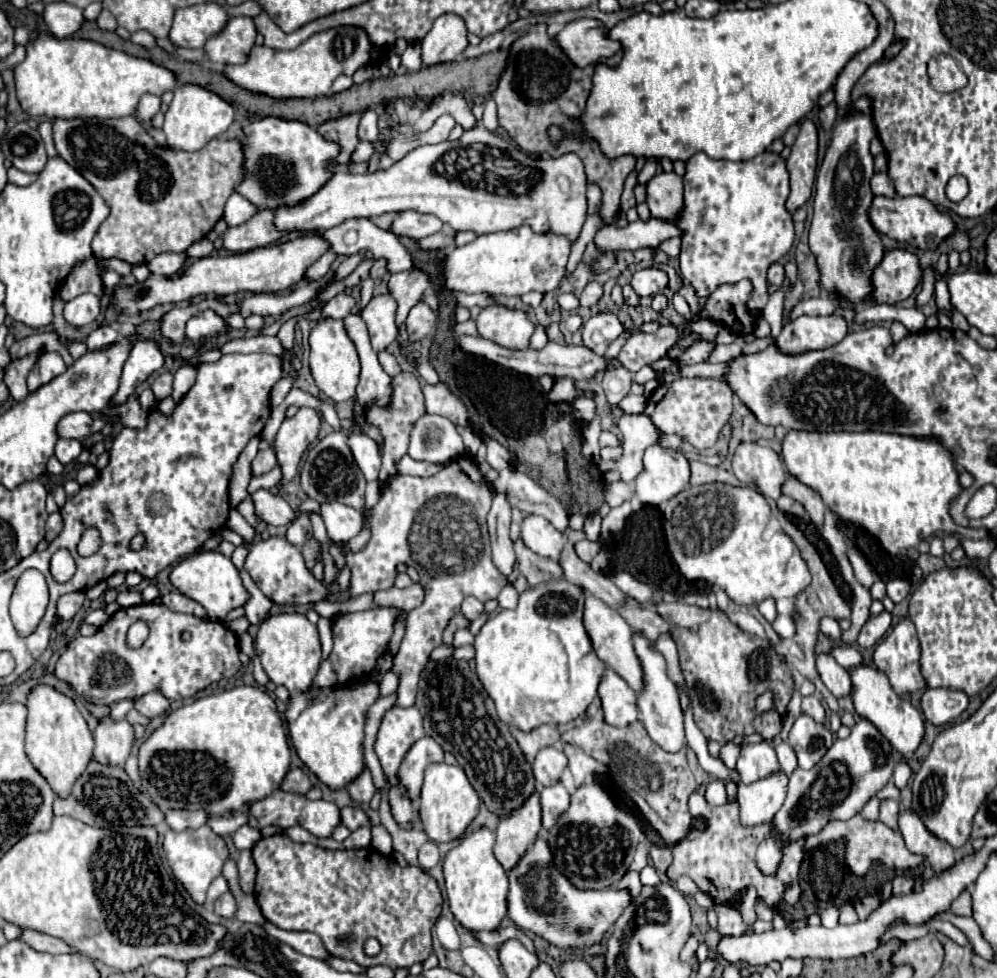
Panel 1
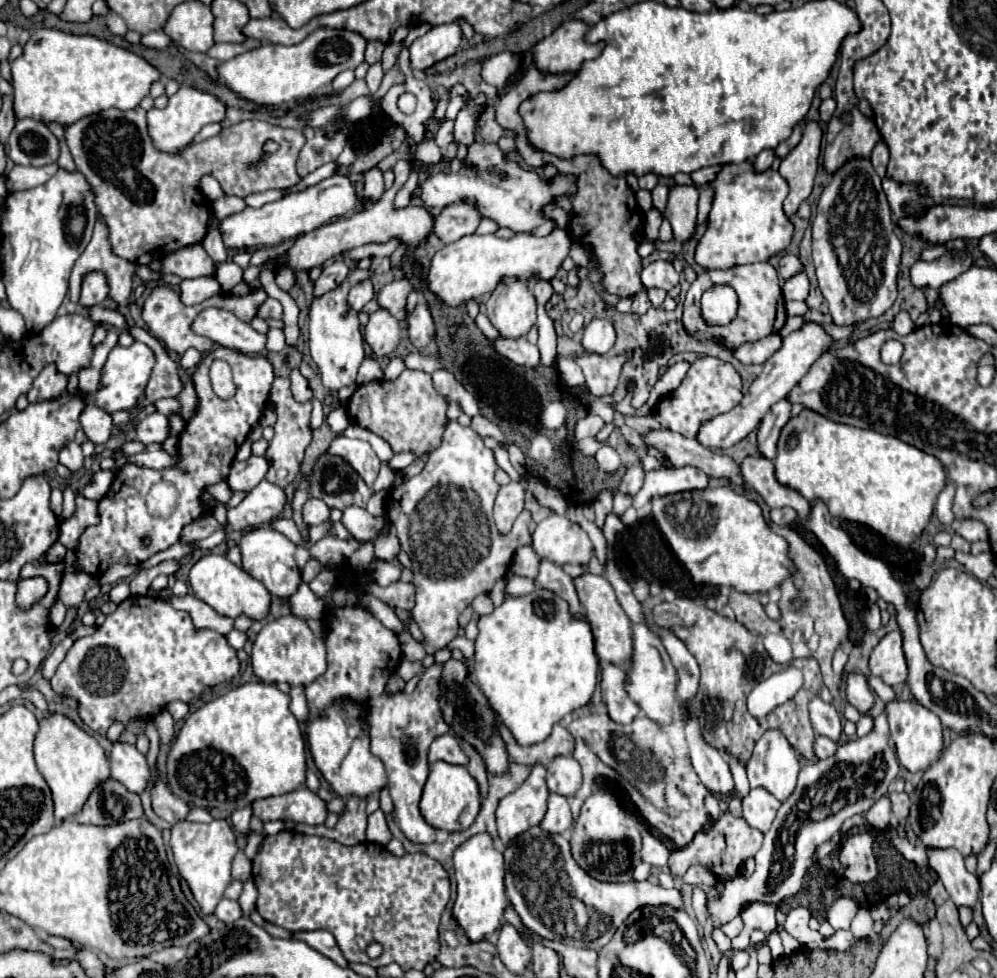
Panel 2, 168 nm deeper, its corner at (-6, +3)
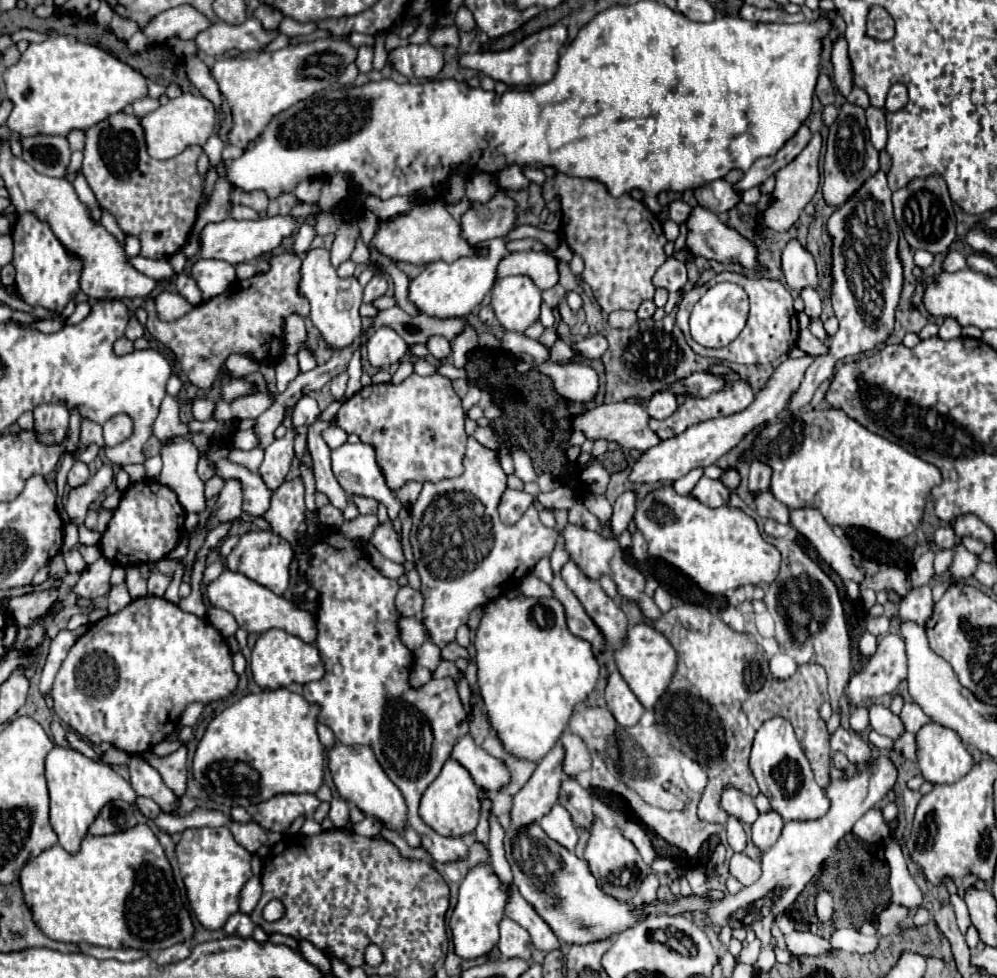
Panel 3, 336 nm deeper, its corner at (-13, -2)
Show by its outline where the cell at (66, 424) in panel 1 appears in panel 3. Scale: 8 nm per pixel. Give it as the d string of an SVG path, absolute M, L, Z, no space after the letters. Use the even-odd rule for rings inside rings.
M115 415L103 425L103 437L105 437L107 447L119 445L131 435L133 435L133 421L127 415Z

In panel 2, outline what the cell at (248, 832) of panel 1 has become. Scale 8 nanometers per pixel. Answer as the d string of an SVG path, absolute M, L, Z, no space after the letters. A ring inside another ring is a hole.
M250 806L236 810L236 812L232 814L234 832L236 832L236 834L242 834L242 836L248 836L248 834L250 834L250 818L252 818Z

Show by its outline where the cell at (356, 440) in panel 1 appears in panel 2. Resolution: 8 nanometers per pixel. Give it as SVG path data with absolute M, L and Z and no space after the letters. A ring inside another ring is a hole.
M340 436L330 444L328 452L342 456L364 478L368 486L374 484L378 470L380 470L380 460L366 440L354 440L354 438Z

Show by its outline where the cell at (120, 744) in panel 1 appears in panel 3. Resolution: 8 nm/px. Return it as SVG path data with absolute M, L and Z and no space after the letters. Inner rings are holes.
M131 757L129 773L131 773L131 787L135 789L137 795L153 799L163 809L163 813L175 813L175 801L179 801L179 799L163 783L157 769L153 769L141 757Z

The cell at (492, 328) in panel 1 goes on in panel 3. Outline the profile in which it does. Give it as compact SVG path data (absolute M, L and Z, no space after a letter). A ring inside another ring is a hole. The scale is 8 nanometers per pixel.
M501 277L493 285L491 307L503 329L523 333L529 325L539 319L541 291L525 277Z

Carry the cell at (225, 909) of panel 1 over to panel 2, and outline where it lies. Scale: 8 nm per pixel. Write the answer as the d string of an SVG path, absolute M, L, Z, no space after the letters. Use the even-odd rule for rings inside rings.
M222 898L220 904L216 906L216 912L214 912L222 922L226 924L232 924L236 922L240 916L242 916L242 910L240 910L240 904L236 900L228 900L228 898Z

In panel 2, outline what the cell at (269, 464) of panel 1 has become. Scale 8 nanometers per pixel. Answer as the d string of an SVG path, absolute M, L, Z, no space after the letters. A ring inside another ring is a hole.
M250 456L246 462L232 462L232 468L226 480L234 492L252 490L254 486L258 486L260 480L266 478L266 472L268 472L268 458Z

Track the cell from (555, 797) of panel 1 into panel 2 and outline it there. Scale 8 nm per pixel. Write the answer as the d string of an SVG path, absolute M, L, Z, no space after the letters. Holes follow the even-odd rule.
M550 794L548 796L548 812L544 816L544 820L540 822L540 828L554 834L562 834L566 830L570 830L572 826L572 812L570 812L570 804L566 796L560 794Z

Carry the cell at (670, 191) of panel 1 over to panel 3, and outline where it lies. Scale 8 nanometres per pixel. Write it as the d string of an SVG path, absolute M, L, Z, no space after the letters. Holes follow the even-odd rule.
M695 207L689 221L687 221L687 247L699 255L699 257L705 257L705 259L715 259L723 265L727 263L739 263L741 267L745 269L751 269L751 271L761 271L761 265L757 261L757 247L747 239L743 237L739 231L727 227L725 223L721 223L721 219L711 213L709 209L705 207Z

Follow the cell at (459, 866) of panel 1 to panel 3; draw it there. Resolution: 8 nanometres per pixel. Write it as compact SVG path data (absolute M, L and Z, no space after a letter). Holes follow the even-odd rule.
M487 863L477 865L467 873L459 887L459 901L453 909L453 915L449 919L451 935L455 953L461 959L477 959L481 955L487 955L493 945L499 941L499 921L505 911L505 893L499 889L499 877L493 873L493 867Z

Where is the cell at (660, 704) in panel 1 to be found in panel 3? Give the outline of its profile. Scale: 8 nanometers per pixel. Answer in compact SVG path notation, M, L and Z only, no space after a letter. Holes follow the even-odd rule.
M639 623L639 625L633 625L627 629L623 647L619 647L615 651L615 663L617 663L619 673L631 687L631 691L641 701L641 705L647 707L649 711L653 711L653 705L665 693L665 689L675 673L677 655L675 655L675 649L671 647L671 643L659 631L655 631L653 625Z

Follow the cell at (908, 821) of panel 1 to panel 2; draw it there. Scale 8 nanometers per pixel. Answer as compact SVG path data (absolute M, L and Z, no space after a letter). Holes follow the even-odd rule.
M926 848L926 856L928 856L930 868L938 874L938 878L946 886L952 902L956 906L974 906L980 896L980 884L978 884L978 876L974 876L966 870L964 856L960 856L960 852L956 852L956 848Z

